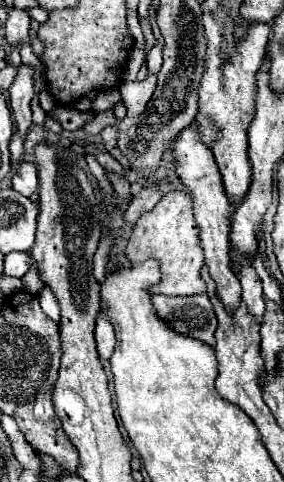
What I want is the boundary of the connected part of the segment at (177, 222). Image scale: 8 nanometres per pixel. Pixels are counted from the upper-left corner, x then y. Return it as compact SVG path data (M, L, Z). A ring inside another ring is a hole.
M171 191L155 205L149 215L137 221L133 235L127 245L127 257L133 265L147 259L157 259L161 263L161 281L151 285L151 293L161 293L169 297L189 297L207 293L207 287L199 275L203 267L203 249L199 245L199 229L191 211L191 197L183 191Z

